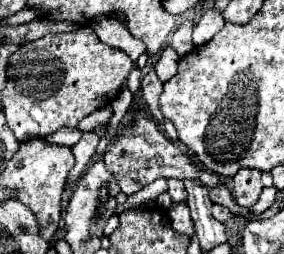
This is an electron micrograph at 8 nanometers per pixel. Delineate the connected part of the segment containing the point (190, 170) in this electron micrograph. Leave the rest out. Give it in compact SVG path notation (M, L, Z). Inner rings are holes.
M136 111L132 115L132 125L122 131L120 135L116 135L116 139L112 139L112 143L106 149L108 153L104 153L104 161L108 163L108 167L112 167L112 173L116 175L122 193L132 195L136 191L140 191L142 187L146 187L148 183L152 183L154 179L160 177L176 177L176 179L196 179L200 181L204 187L214 189L214 187L224 187L222 179L206 169L200 169L190 157L188 153L172 143L170 139L164 137L164 133L158 129L158 125L154 123L152 117L148 117L142 111Z

